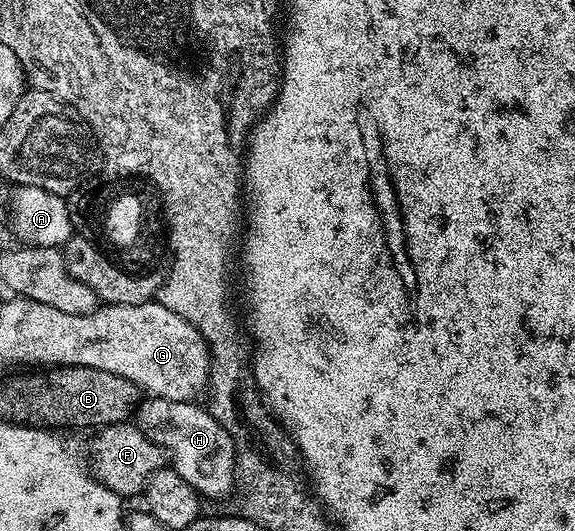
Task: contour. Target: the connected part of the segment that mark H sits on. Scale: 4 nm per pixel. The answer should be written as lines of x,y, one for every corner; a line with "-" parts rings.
149,396
139,402
134,417
141,431
170,458
175,469
190,487
194,487
201,498
224,497
238,481
236,472
236,448
230,435
214,419
214,415
200,403
171,401

